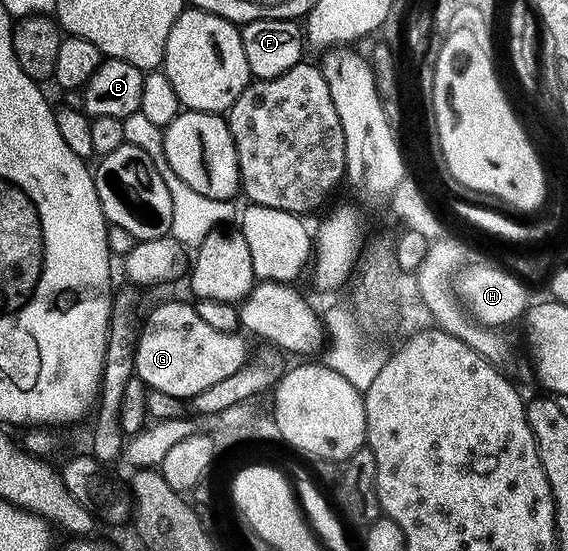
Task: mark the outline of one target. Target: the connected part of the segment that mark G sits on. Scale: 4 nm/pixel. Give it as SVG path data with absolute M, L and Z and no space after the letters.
M191 301L164 302L143 319L137 342L135 377L140 378L148 390L191 400L244 366L250 357L250 349L243 337L245 335L240 332L220 332L210 328L198 316Z

